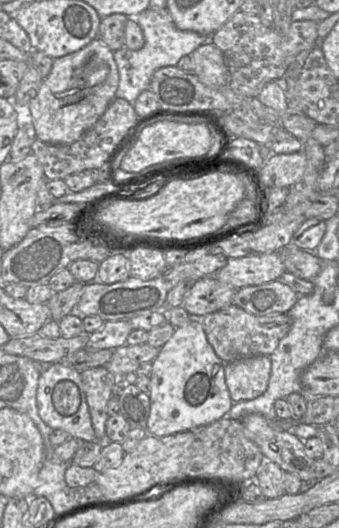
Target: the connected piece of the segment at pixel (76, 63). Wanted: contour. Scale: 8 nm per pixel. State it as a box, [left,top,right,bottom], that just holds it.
[27,37,119,145]

